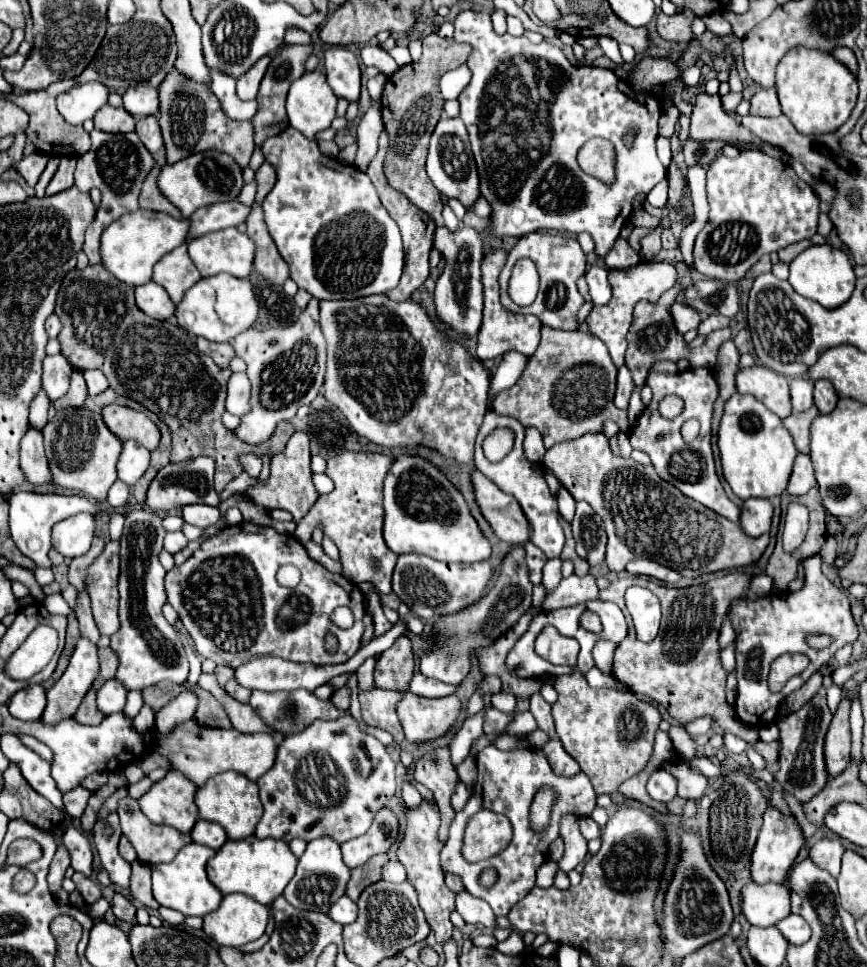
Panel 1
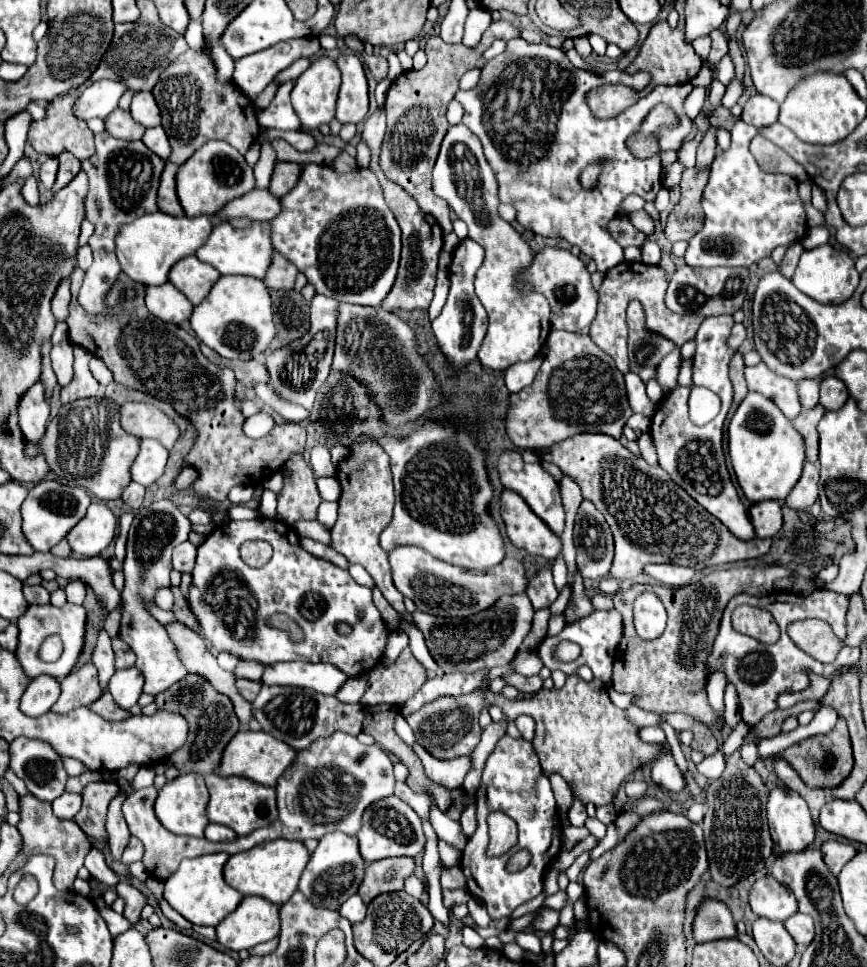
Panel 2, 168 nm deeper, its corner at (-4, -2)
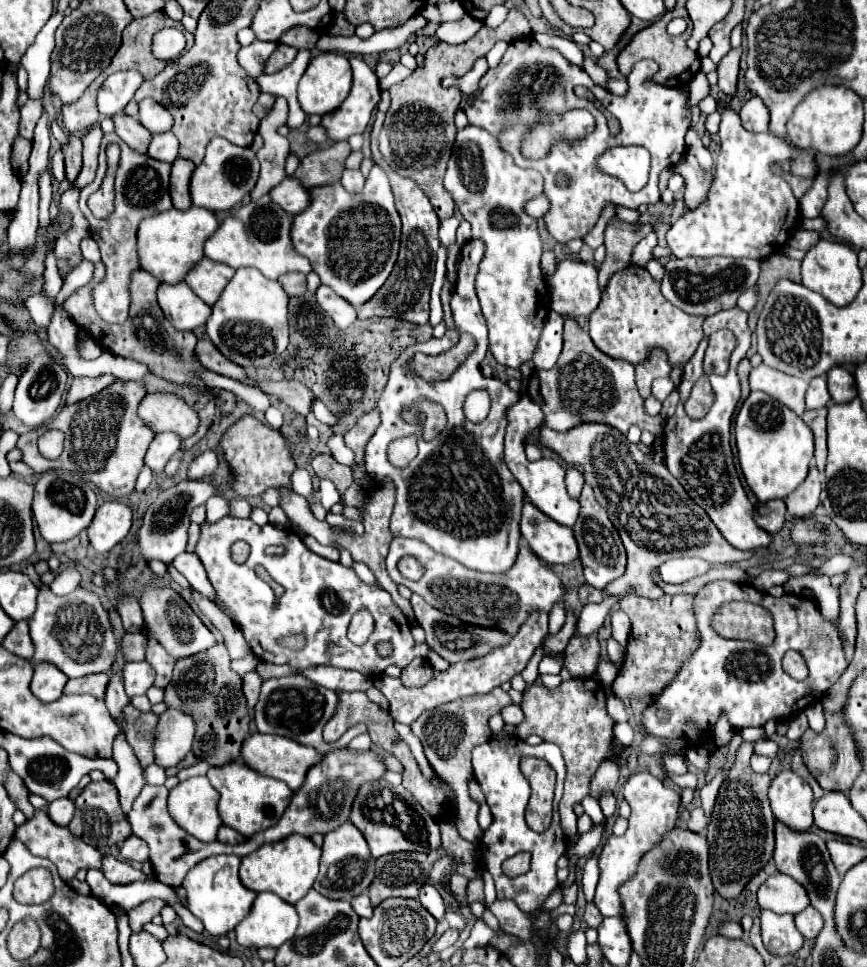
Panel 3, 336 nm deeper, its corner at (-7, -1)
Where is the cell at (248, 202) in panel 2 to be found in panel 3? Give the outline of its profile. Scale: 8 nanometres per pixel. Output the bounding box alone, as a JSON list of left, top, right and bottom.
[270,178,310,214]

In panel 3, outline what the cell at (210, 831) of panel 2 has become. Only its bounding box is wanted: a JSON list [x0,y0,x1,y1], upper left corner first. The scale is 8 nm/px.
[218,826,246,844]

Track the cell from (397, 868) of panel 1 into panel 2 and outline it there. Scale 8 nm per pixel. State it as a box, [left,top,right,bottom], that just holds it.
[403,875,427,903]

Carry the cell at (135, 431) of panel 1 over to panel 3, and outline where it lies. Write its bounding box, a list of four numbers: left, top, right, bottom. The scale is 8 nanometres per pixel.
[138,394,198,438]

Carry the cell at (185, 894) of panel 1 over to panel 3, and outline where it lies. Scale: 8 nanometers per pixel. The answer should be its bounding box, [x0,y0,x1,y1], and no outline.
[182,856,256,936]

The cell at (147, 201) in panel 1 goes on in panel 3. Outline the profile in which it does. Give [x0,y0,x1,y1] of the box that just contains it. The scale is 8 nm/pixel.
[170,158,194,210]

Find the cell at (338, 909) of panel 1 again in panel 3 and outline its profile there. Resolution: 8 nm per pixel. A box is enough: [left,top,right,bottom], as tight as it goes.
[352,894,372,918]

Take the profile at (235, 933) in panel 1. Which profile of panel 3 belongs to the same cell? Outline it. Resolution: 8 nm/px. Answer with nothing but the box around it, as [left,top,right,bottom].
[236,892,298,948]

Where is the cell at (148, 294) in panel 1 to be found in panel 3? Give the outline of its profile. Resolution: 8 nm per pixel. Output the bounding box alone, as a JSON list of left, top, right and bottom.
[158,282,212,330]

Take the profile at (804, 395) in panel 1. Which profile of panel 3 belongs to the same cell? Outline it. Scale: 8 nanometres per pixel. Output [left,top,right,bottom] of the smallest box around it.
[806,378,830,408]

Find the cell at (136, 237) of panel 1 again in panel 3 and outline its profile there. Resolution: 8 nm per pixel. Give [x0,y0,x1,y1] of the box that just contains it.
[138,206,218,284]

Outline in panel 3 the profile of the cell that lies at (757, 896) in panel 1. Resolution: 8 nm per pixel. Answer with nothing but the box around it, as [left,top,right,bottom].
[758,872,810,914]

